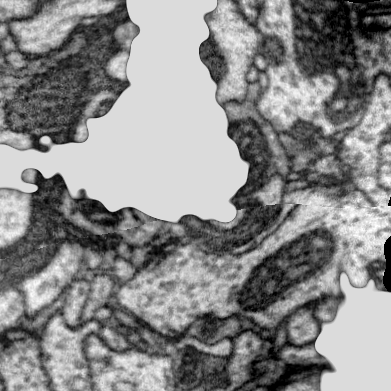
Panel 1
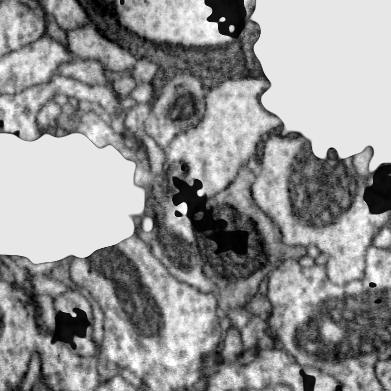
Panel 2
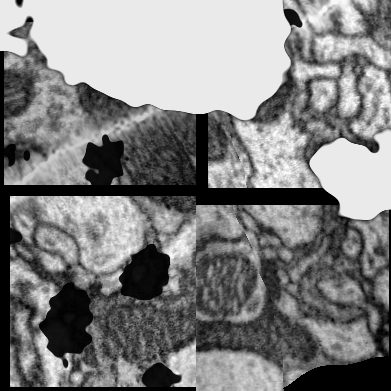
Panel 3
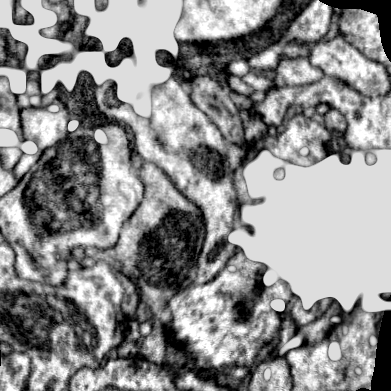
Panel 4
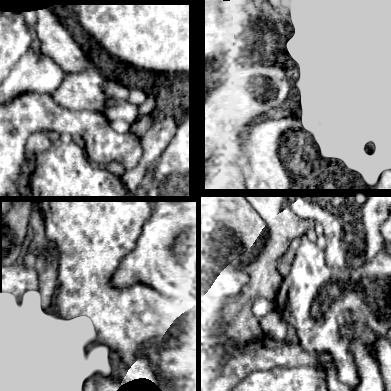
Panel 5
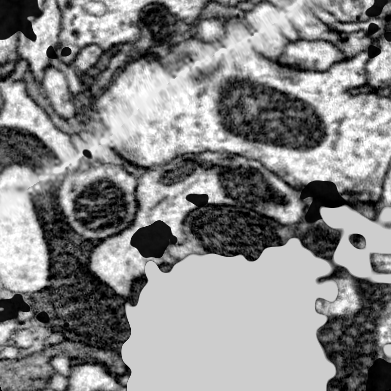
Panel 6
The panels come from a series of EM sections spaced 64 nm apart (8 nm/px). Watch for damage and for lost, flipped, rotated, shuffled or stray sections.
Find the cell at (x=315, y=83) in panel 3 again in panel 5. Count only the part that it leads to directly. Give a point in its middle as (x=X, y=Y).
(x=14, y=284)

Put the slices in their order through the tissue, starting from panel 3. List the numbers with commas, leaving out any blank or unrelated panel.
3, 6, 1, 2, 4, 5

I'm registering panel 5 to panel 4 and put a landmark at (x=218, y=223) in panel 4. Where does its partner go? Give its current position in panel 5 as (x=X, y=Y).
(x=163, y=242)

